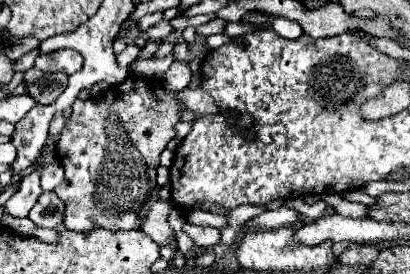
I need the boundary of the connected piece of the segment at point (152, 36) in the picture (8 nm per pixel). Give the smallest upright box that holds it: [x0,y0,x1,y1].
[145,20,171,40]

